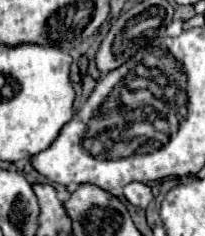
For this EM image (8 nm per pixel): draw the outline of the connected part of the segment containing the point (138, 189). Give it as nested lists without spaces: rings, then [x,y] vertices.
[[[129,183],[129,185],[123,189],[123,195],[125,195],[125,199],[127,199],[131,205],[135,205],[135,207],[139,207],[139,209],[145,209],[145,207],[151,203],[151,199],[153,199],[151,189],[149,189],[147,185],[143,185],[143,183]]]

